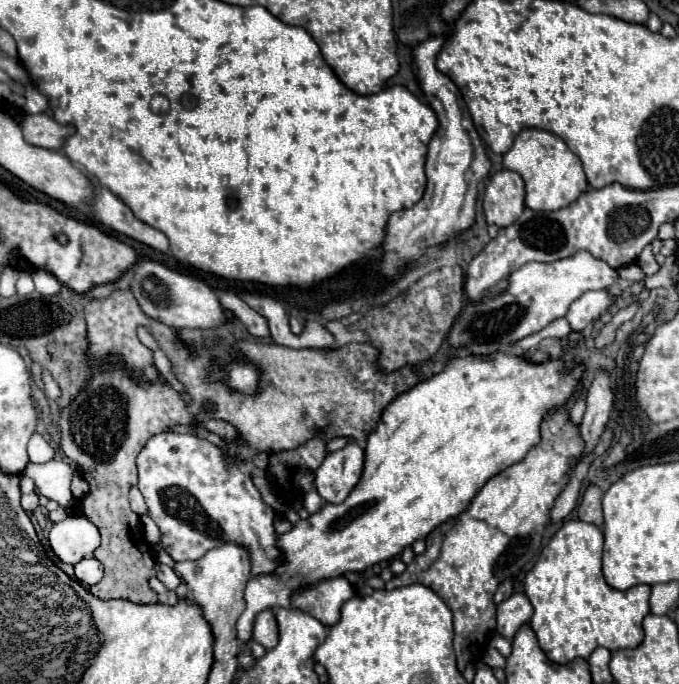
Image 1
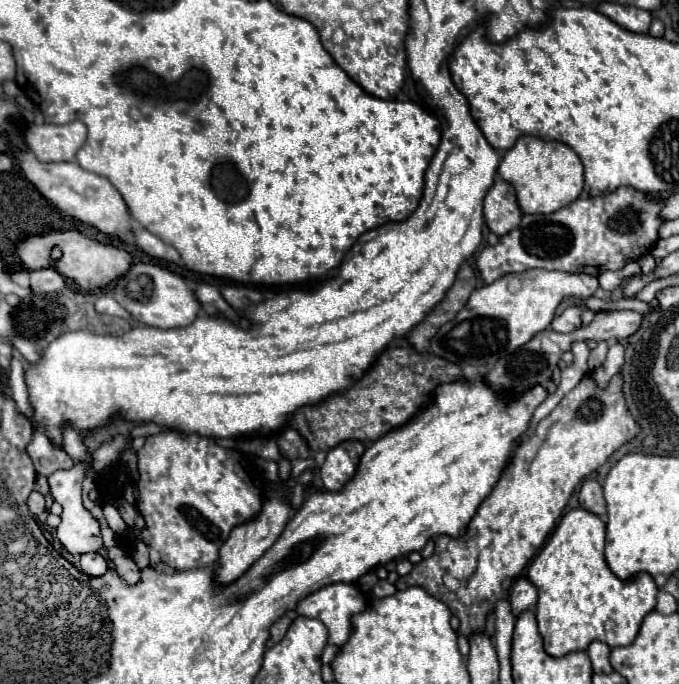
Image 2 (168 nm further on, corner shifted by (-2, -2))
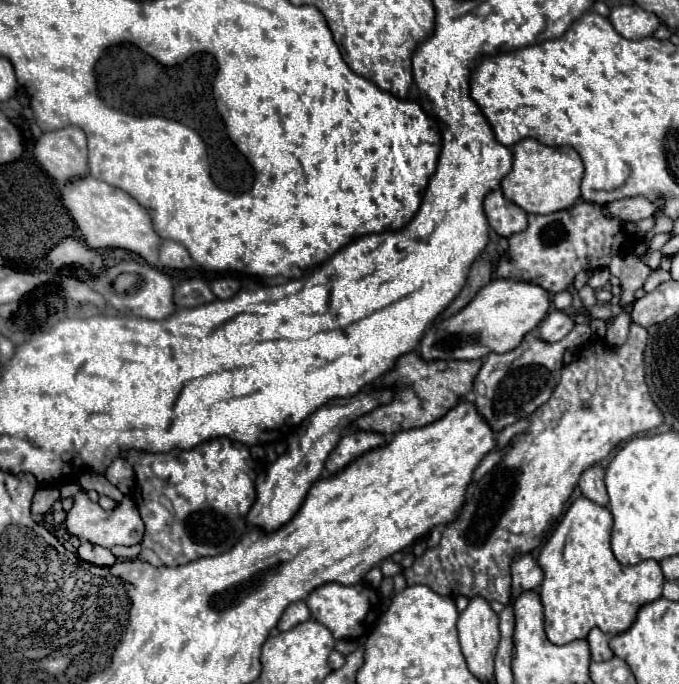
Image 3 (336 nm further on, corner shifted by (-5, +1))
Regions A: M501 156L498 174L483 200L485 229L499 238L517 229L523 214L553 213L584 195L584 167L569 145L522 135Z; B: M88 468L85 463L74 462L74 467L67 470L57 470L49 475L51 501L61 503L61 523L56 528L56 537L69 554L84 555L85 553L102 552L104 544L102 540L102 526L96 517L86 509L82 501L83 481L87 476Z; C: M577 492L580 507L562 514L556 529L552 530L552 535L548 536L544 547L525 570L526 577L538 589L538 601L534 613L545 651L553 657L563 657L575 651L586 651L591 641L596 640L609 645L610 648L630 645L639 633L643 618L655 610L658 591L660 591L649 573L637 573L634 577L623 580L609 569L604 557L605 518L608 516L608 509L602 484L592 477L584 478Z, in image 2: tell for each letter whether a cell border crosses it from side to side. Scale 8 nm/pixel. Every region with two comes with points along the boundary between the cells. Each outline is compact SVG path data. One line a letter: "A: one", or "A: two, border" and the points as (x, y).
A: two, border (497, 175), (510, 184), (514, 191), (516, 202), (524, 213)
B: one
C: two, border (580, 507), (586, 508), (604, 519)

